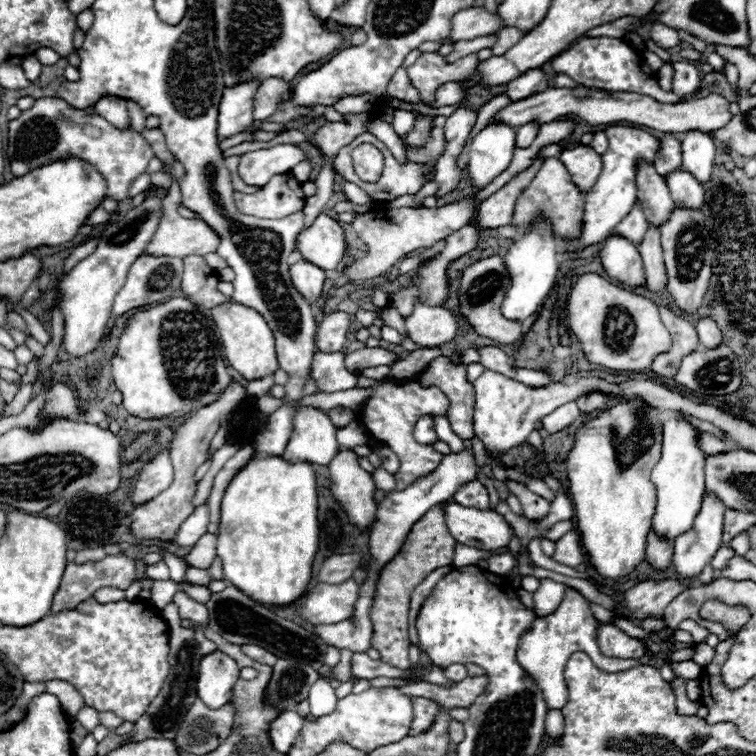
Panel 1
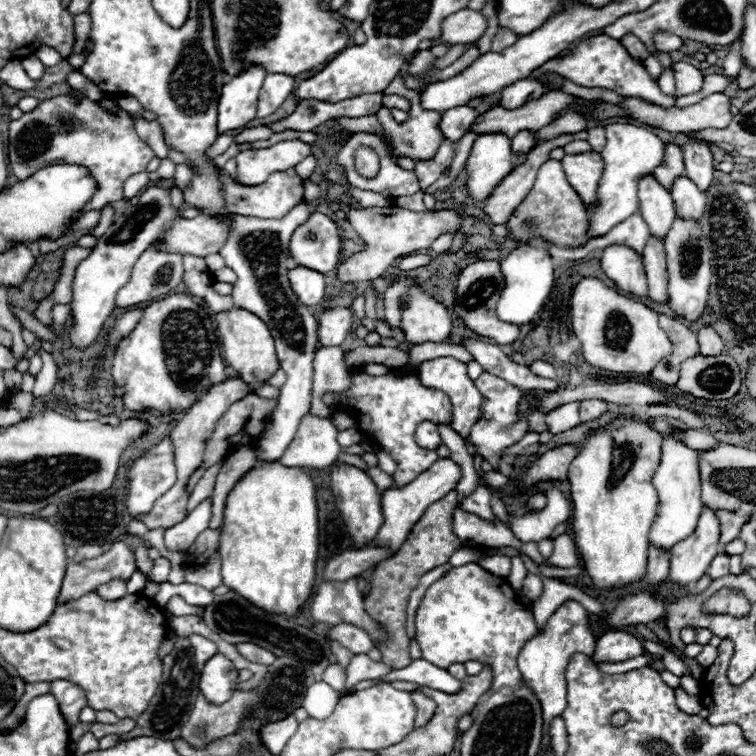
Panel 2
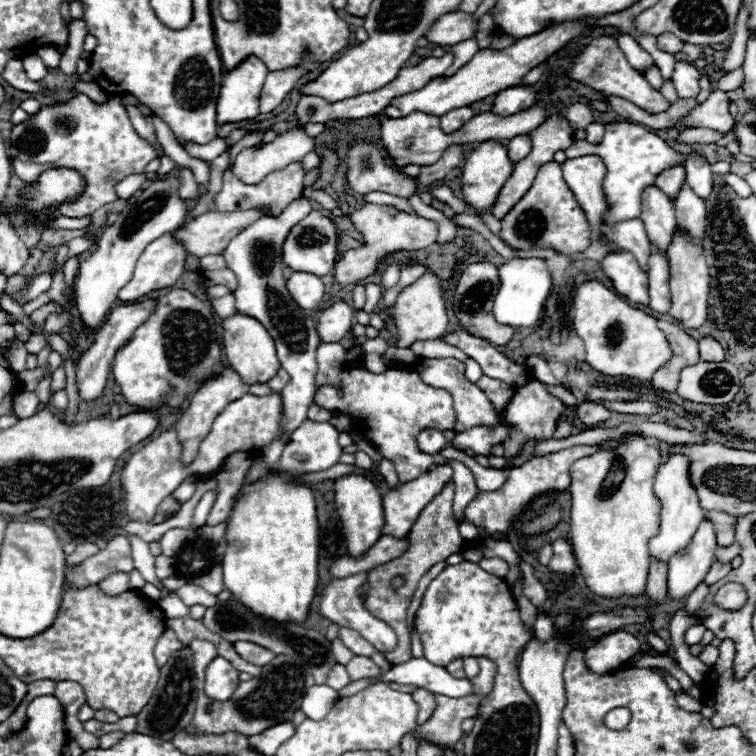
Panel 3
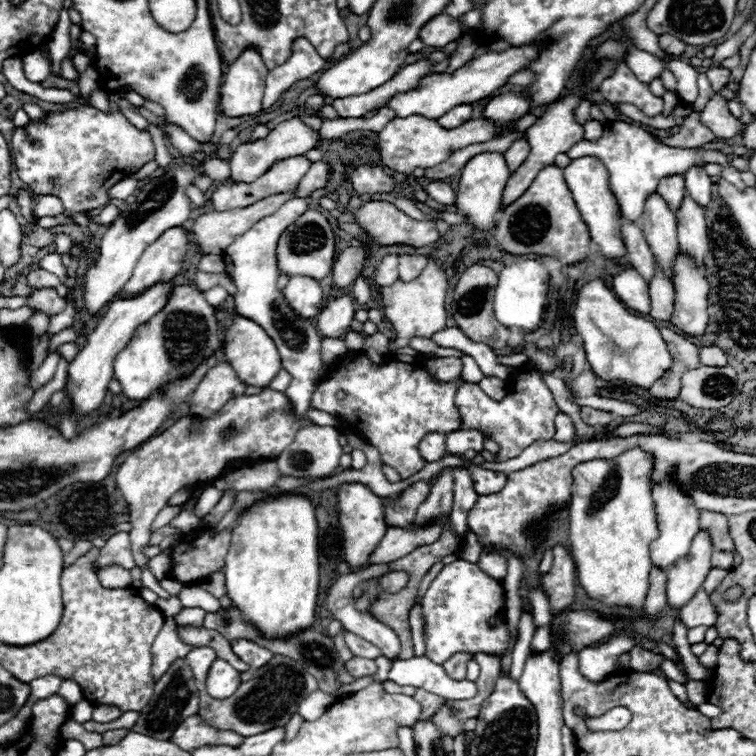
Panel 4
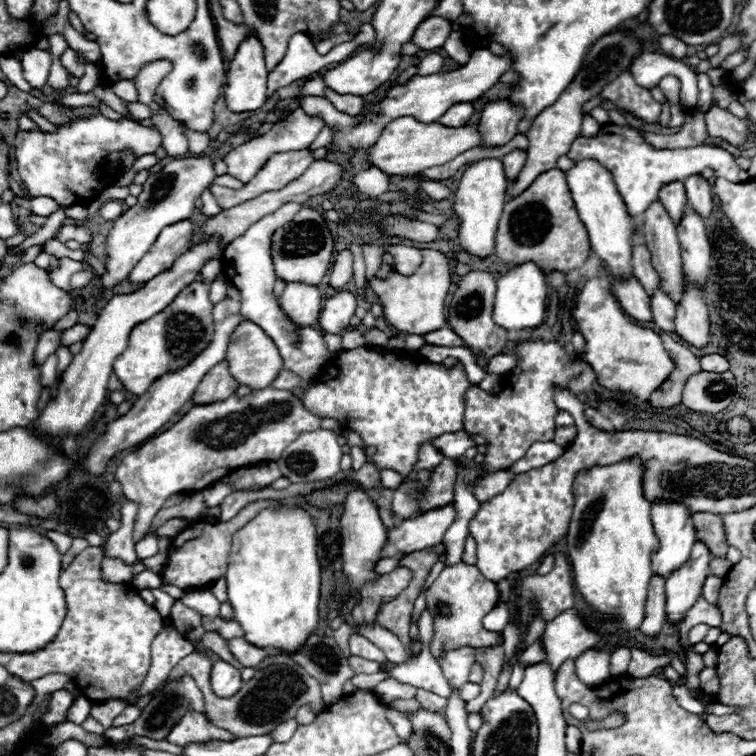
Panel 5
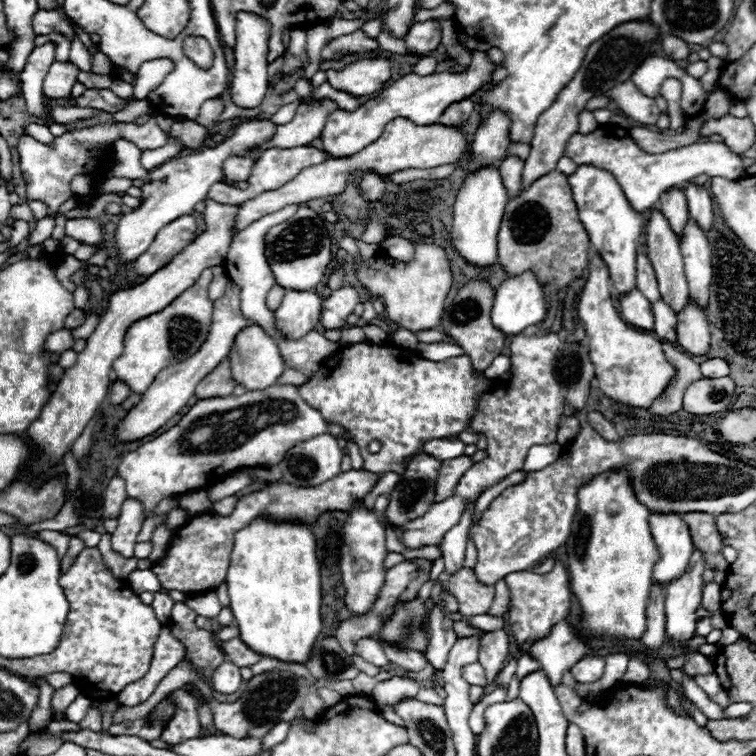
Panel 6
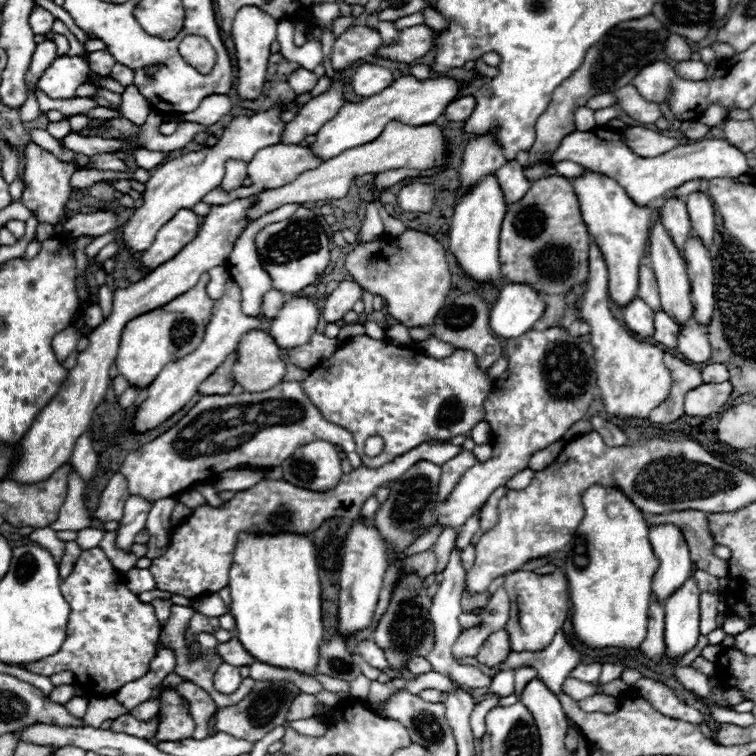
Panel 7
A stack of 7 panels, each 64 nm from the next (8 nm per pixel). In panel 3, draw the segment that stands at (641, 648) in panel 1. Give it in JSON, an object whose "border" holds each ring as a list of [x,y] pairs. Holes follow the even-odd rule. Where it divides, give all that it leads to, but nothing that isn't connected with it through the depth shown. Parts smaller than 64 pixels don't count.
{"border":[[[614,632],[584,650],[586,668],[594,674],[608,674],[640,650],[638,638],[628,632]]]}

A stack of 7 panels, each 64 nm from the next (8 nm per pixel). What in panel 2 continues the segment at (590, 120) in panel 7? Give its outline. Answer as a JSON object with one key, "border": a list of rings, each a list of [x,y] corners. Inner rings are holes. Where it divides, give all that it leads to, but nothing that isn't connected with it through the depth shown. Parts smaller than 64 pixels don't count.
{"border":[[[596,126],[596,128],[590,128],[588,130],[588,142],[594,146],[594,150],[602,150],[602,146],[606,144],[604,140],[604,128],[602,126]]]}

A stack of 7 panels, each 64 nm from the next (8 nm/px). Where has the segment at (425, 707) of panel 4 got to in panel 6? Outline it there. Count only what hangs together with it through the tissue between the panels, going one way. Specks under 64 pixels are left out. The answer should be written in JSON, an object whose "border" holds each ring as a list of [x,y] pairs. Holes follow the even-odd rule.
{"border":[[[420,690],[420,694],[416,694],[416,698],[420,702],[430,702],[430,704],[436,704],[436,706],[444,704],[444,698],[440,698],[436,690]]]}

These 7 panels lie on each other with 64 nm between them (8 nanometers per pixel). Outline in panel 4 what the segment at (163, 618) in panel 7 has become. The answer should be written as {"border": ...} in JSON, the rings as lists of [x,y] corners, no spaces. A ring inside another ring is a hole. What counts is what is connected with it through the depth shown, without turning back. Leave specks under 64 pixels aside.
{"border":[[[264,388],[260,394],[252,394],[252,396],[230,398],[198,430],[190,430],[194,426],[194,422],[196,422],[196,418],[190,418],[190,416],[180,418],[174,426],[170,426],[160,436],[152,436],[150,440],[146,440],[144,444],[140,444],[122,462],[122,466],[116,472],[116,484],[118,484],[124,500],[130,506],[130,524],[134,526],[132,532],[130,532],[130,542],[134,546],[136,566],[142,568],[142,586],[146,586],[152,592],[156,592],[158,598],[170,598],[170,594],[166,590],[162,590],[160,584],[158,584],[158,580],[150,574],[150,570],[146,570],[148,556],[142,554],[142,546],[148,544],[148,540],[150,540],[150,526],[152,526],[156,514],[166,506],[166,500],[174,492],[178,492],[182,486],[186,486],[186,484],[190,484],[190,486],[204,486],[208,482],[214,482],[234,462],[248,462],[248,460],[260,460],[260,458],[274,458],[274,456],[278,456],[294,440],[294,436],[296,436],[296,432],[300,428],[312,424],[312,420],[306,418],[306,416],[304,418],[296,418],[294,408],[292,408],[292,402],[288,400],[288,396],[284,392],[278,392],[278,390],[272,390],[272,388]]]}

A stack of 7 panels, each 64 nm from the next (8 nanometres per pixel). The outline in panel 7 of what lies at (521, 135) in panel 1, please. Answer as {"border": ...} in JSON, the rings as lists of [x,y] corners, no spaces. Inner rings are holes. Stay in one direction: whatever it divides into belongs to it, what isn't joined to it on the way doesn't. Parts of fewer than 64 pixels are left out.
{"border":[[[506,162],[502,166],[502,170],[498,170],[496,180],[500,184],[500,190],[502,190],[508,206],[518,202],[530,190],[530,182],[526,180],[524,170],[518,162]]]}

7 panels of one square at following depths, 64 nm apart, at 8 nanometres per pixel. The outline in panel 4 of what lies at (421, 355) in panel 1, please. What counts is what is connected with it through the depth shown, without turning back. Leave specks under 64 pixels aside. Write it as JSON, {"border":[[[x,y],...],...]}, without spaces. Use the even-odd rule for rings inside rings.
{"border":[[[412,338],[408,346],[412,350],[416,350],[416,352],[422,352],[422,354],[436,354],[440,358],[448,358],[448,356],[458,356],[460,358],[458,350],[454,350],[454,348],[442,348],[442,346],[434,344],[432,340],[426,340],[426,338]]]}

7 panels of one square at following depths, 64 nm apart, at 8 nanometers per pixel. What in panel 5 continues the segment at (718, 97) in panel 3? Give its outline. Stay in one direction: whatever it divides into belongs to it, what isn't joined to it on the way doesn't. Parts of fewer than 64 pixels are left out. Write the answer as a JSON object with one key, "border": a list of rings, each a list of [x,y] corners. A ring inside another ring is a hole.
{"border":[[[712,106],[706,116],[706,130],[708,136],[720,136],[732,146],[742,146],[750,138],[750,128],[748,122],[742,118],[732,116],[728,110],[722,110],[718,106]]]}

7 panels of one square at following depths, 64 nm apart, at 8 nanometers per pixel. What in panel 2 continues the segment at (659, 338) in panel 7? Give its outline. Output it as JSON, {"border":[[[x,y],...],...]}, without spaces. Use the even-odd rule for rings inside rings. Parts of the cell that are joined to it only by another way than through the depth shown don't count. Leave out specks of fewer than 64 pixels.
{"border":[[[648,238],[646,250],[644,250],[644,270],[648,278],[648,296],[656,304],[668,302],[668,268],[666,268],[666,254],[664,246],[656,238]]]}

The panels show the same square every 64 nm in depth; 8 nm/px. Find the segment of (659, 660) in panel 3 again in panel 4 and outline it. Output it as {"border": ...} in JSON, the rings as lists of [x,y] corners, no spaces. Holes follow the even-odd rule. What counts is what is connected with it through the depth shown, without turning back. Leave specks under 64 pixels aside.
{"border":[[[664,660],[660,668],[662,668],[662,672],[664,672],[664,676],[668,680],[676,680],[676,682],[682,682],[682,684],[688,680],[688,676],[674,662],[670,662],[670,660]]]}

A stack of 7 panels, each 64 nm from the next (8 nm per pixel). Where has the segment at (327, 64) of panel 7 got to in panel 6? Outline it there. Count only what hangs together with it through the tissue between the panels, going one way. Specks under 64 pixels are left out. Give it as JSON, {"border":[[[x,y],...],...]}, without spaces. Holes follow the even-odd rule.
{"border":[[[386,58],[380,60],[356,60],[344,70],[326,70],[332,88],[350,92],[354,96],[370,96],[384,88],[390,80],[390,64]]]}

